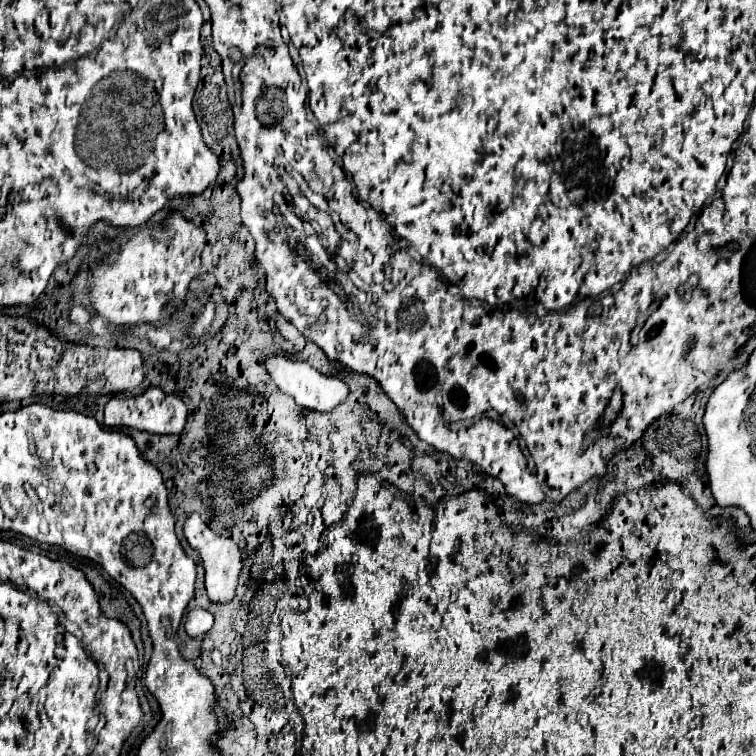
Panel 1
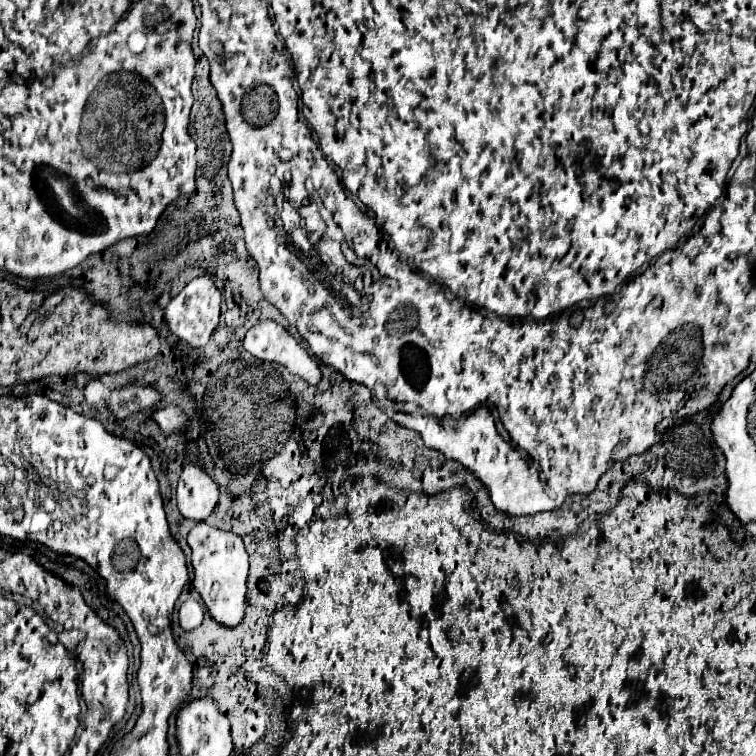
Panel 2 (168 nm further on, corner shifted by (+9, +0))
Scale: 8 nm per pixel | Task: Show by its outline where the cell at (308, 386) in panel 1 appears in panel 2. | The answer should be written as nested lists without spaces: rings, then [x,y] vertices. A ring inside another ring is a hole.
[[[275,320],[257,322],[245,336],[243,346],[263,362],[277,362],[289,372],[305,378],[311,386],[321,380],[319,362]]]

